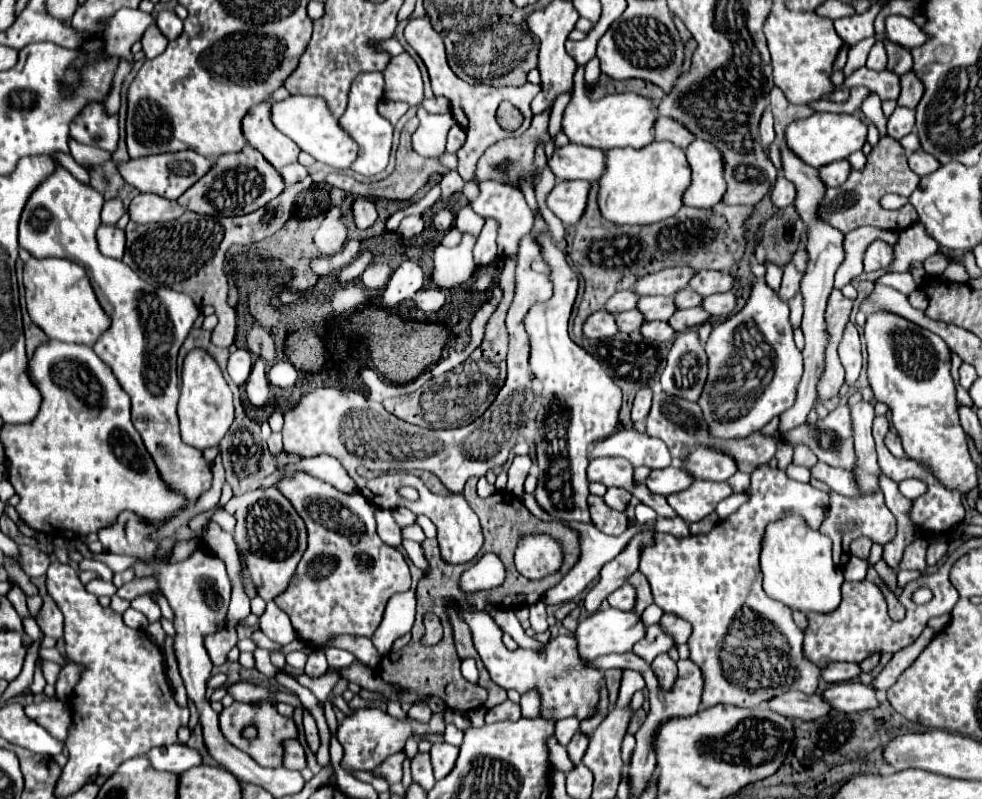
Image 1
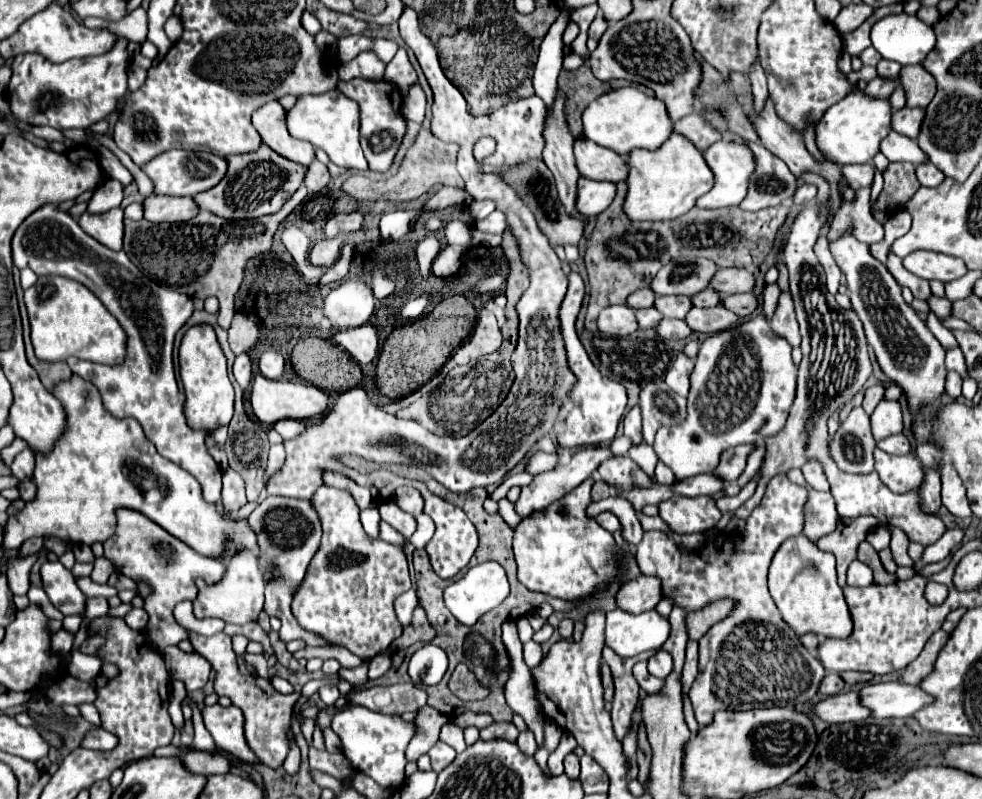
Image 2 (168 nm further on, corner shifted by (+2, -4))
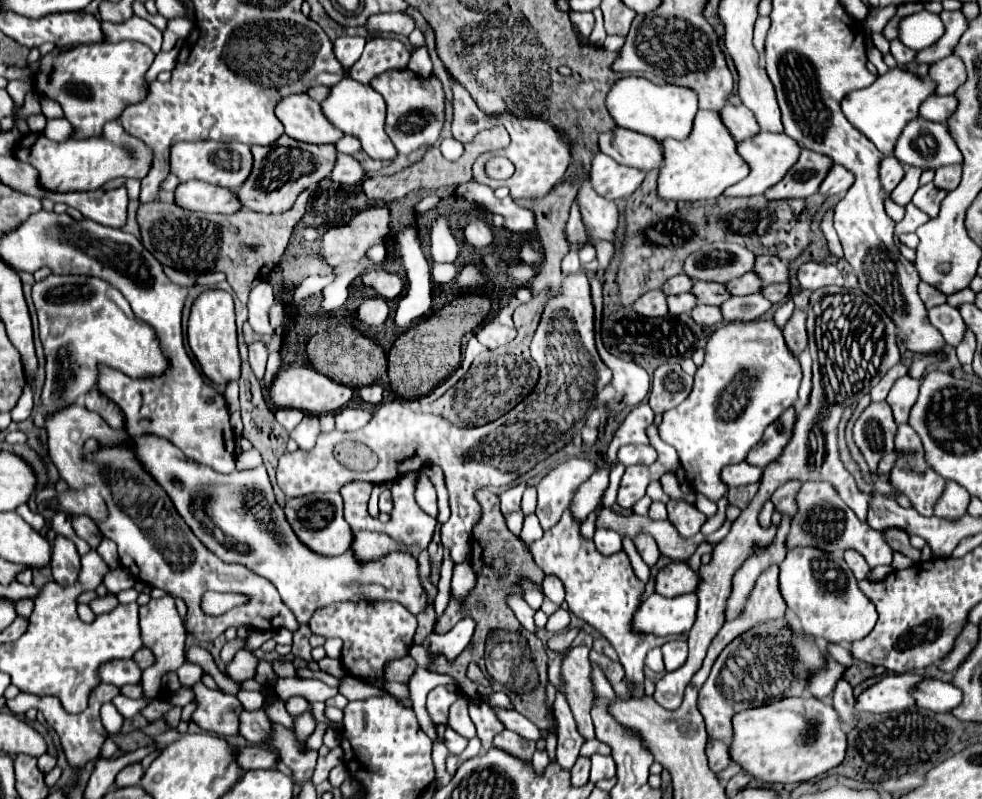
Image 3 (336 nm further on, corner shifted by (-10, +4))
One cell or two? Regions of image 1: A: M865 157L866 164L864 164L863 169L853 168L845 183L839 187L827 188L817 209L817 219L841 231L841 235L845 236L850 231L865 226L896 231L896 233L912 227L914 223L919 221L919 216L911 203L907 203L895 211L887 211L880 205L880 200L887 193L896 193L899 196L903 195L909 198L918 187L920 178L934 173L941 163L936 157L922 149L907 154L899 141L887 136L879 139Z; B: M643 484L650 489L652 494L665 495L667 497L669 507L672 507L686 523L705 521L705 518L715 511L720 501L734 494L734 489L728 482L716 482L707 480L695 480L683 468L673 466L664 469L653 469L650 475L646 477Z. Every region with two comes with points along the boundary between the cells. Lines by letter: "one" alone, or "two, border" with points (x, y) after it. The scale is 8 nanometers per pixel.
A: two, border (907, 154), (907, 164), (920, 177)
B: two, border (695, 480), (685, 488), (672, 492), (667, 498)

